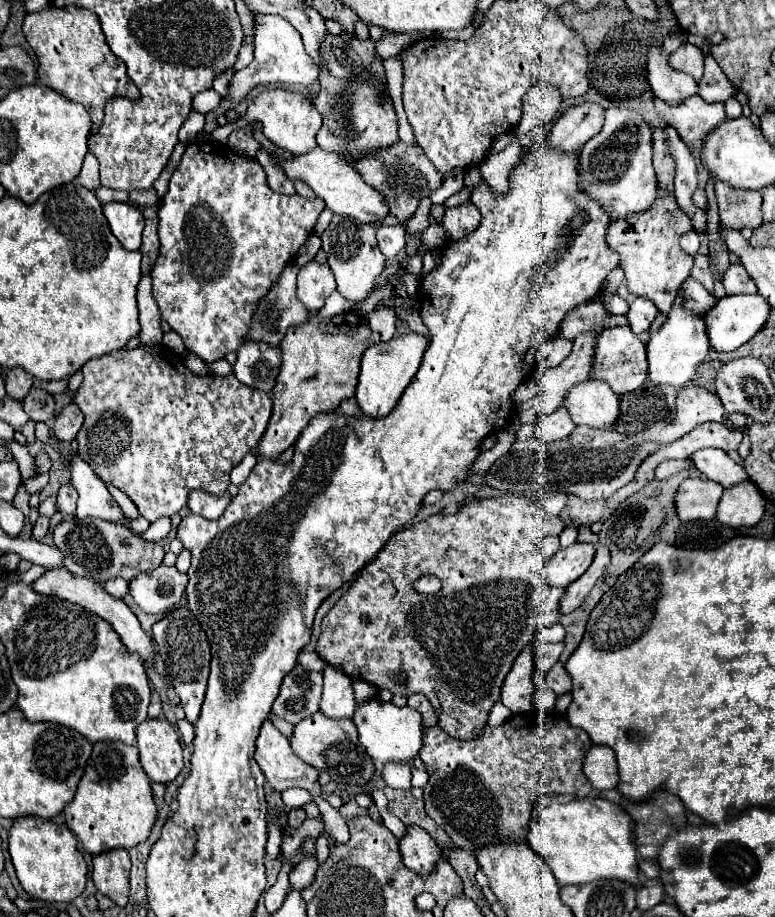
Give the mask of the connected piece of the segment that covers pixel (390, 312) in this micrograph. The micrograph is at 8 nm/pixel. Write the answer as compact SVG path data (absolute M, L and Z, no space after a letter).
M379 308L369 316L371 330L377 330L381 334L381 340L389 340L389 336L395 336L395 322L397 312L393 308Z

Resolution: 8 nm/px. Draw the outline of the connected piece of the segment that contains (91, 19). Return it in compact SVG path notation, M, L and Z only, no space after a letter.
M47 6L41 12L33 12L25 16L23 32L39 60L37 82L57 90L69 100L83 104L93 120L91 132L97 132L101 128L103 108L111 98L117 96L129 100L139 98L139 90L129 80L125 72L125 64L107 46L97 14L77 6L67 6L67 8Z

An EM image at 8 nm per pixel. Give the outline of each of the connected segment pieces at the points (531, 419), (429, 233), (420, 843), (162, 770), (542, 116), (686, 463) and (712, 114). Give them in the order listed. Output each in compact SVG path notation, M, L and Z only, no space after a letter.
M603 326L597 328L597 330L591 330L591 332L579 334L579 336L573 340L573 350L571 350L571 354L569 354L559 366L546 370L538 369L533 374L533 379L543 386L543 392L518 407L518 415L521 422L535 424L535 420L537 420L541 414L551 414L553 410L557 410L557 408L561 406L561 402L563 402L567 390L569 390L573 384L577 384L579 380L585 380L585 378L589 376L589 372L591 372L591 368L593 368L593 344L595 344L595 340L597 340L597 336L599 336L601 330L603 330Z
M432 214L429 215L429 227L423 234L421 240L426 248L444 247L447 243L446 232L442 225L438 224Z
M417 826L407 828L405 838L399 840L399 848L405 866L419 876L433 872L437 860L443 856L443 850L437 846L437 842Z
M147 718L137 726L141 764L153 782L167 784L183 768L183 750L175 728L165 718Z
M537 82L523 96L523 114L515 128L517 136L531 132L537 126L553 122L555 114L561 108L561 92L551 82Z
M683 458L683 460L665 460L665 462L661 462L661 464L657 466L655 478L657 478L657 480L665 480L665 478L669 478L669 476L673 476L673 474L685 470L685 468L689 470L691 466L693 466L693 462L691 462L689 458Z
M691 96L679 106L655 100L655 110L667 126L673 126L683 142L701 144L707 134L725 122L725 104L705 104L701 96Z

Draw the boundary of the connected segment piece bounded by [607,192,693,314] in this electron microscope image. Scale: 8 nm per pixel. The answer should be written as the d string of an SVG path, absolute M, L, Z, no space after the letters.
M669 192L661 194L663 196L657 196L655 204L651 204L645 212L613 220L607 230L607 242L621 256L621 268L625 270L629 290L635 296L653 300L657 308L667 314L681 282L693 268L693 256L683 252L683 248L679 246L679 236L691 230L689 216L677 206L675 196L671 196Z

